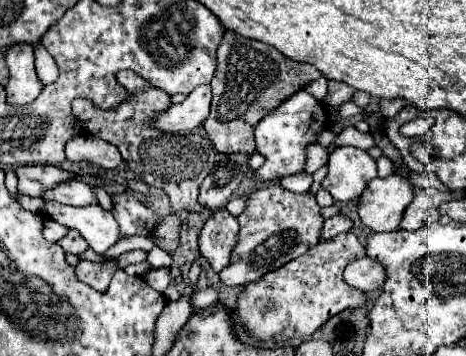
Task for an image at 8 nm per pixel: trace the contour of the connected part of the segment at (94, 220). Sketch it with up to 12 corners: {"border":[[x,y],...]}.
{"border":[[47,203],[47,215],[105,253],[119,225],[101,205]]}

